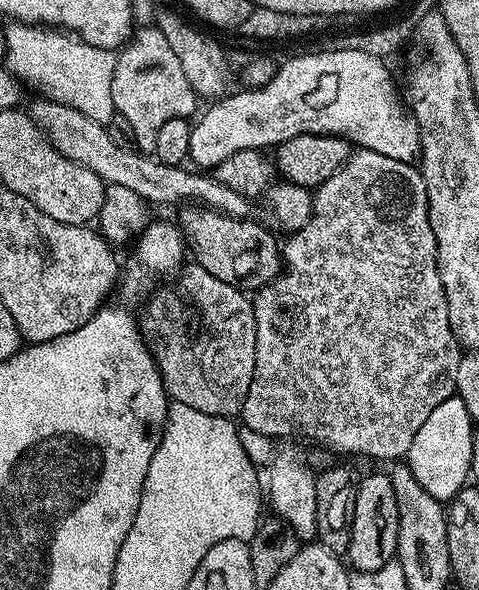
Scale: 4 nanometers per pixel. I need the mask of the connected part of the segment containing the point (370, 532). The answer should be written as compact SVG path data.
M386 472L360 476L357 507L353 507L353 531L349 535L349 547L345 554L350 568L357 573L368 573L396 560L398 526L397 495L393 495L390 476Z

